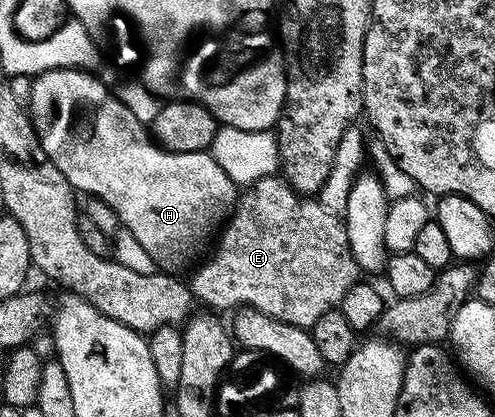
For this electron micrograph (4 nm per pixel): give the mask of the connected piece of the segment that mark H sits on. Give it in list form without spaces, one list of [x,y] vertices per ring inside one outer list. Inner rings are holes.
[[[57,68],[38,75],[32,81],[34,84],[33,89],[29,92],[29,100],[27,96],[27,111],[32,119],[33,128],[37,131],[39,142],[43,146],[47,158],[51,158],[51,162],[55,162],[55,166],[59,166],[59,170],[73,189],[78,193],[86,192],[86,197],[97,197],[107,206],[111,206],[111,209],[118,215],[120,227],[131,230],[131,234],[135,234],[136,240],[143,245],[143,250],[147,250],[147,254],[151,254],[158,269],[181,270],[177,268],[183,267],[204,246],[205,239],[209,235],[212,237],[229,219],[229,214],[232,212],[234,204],[237,203],[238,185],[233,184],[231,178],[227,178],[227,174],[223,174],[223,166],[219,166],[219,162],[215,162],[215,158],[208,151],[166,152],[147,131],[146,125],[141,124],[139,118],[135,118],[135,114],[131,114],[131,110],[127,110],[125,103],[111,91],[111,88],[108,88],[103,81],[96,80],[93,75],[92,71],[80,68]]]

